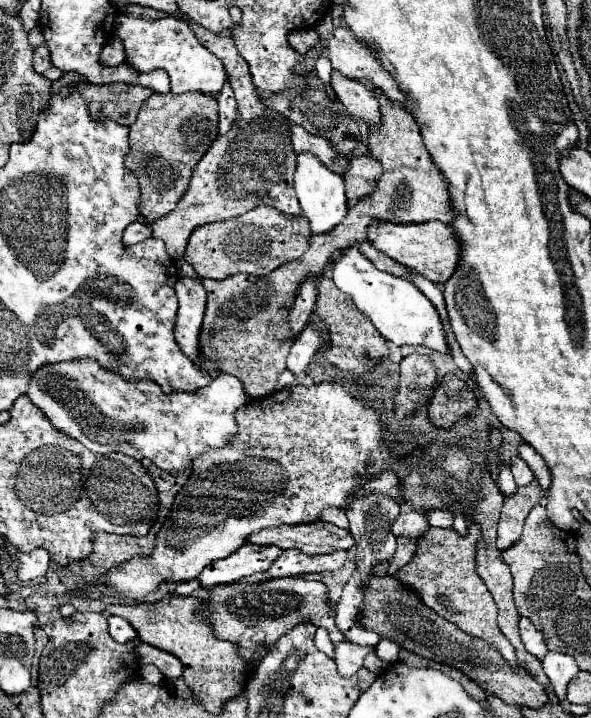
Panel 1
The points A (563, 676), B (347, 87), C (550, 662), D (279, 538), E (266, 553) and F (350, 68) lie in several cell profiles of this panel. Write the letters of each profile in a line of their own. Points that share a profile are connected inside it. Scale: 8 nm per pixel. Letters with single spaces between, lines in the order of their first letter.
A C
B
D
E
F

